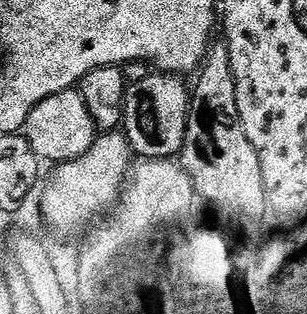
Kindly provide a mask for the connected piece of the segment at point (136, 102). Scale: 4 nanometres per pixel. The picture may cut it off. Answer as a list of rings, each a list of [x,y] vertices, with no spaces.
[[[154,71],[146,79],[127,84],[120,129],[126,134],[126,142],[131,150],[139,158],[174,159],[181,154],[191,95],[188,85],[182,81],[185,80],[181,76]]]

